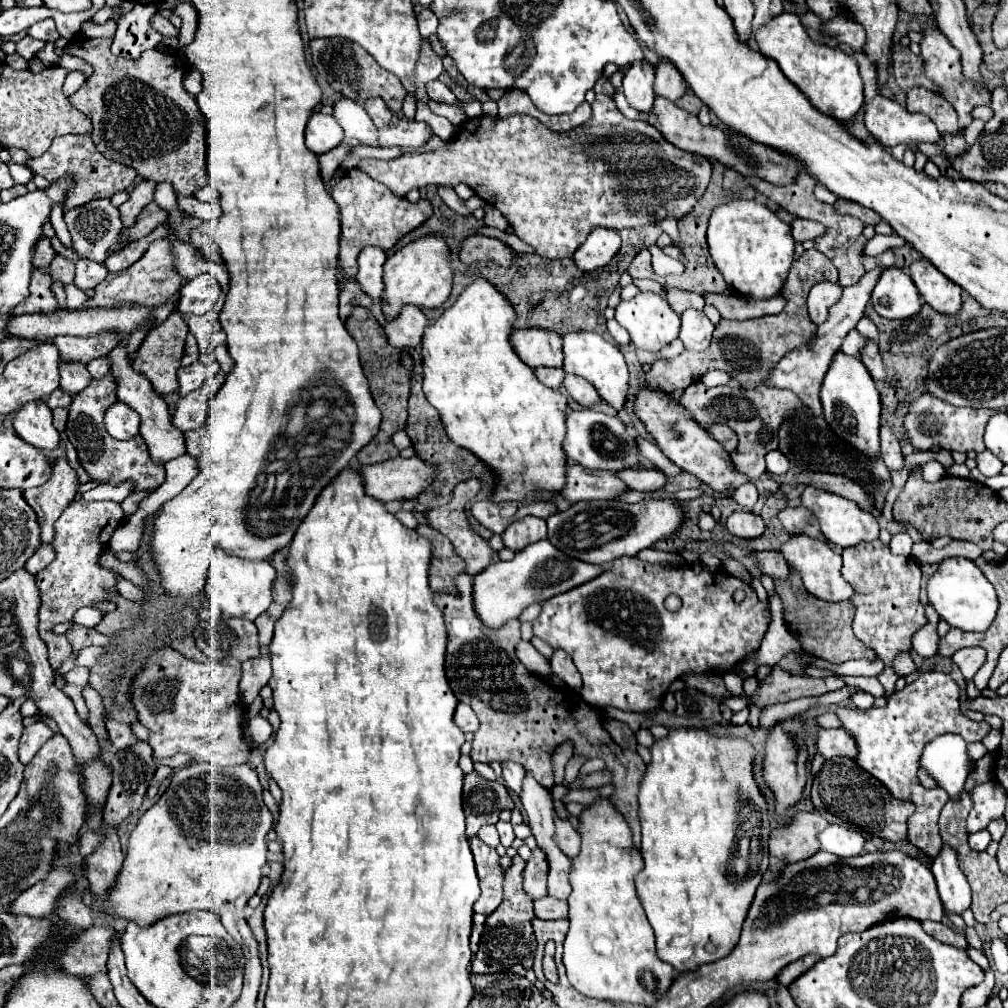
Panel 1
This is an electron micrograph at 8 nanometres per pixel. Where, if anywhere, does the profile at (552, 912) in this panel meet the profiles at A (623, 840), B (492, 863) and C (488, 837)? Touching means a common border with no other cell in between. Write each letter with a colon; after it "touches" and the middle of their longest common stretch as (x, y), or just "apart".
A: touches (568, 908)
B: apart
C: apart

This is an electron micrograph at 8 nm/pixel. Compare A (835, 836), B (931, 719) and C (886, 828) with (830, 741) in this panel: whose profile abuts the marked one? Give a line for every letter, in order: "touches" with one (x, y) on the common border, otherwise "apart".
A: apart
B: touches (852, 738)
C: touches (840, 756)

